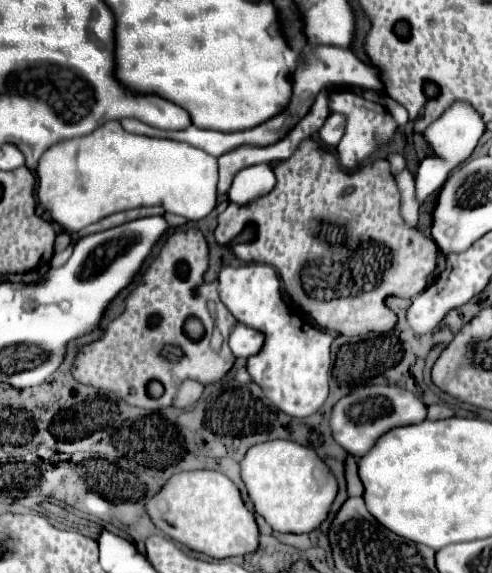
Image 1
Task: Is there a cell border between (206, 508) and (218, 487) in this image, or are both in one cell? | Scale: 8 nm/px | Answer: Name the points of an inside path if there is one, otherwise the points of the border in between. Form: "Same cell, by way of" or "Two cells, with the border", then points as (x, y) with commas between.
Same cell, by way of (208, 498)

